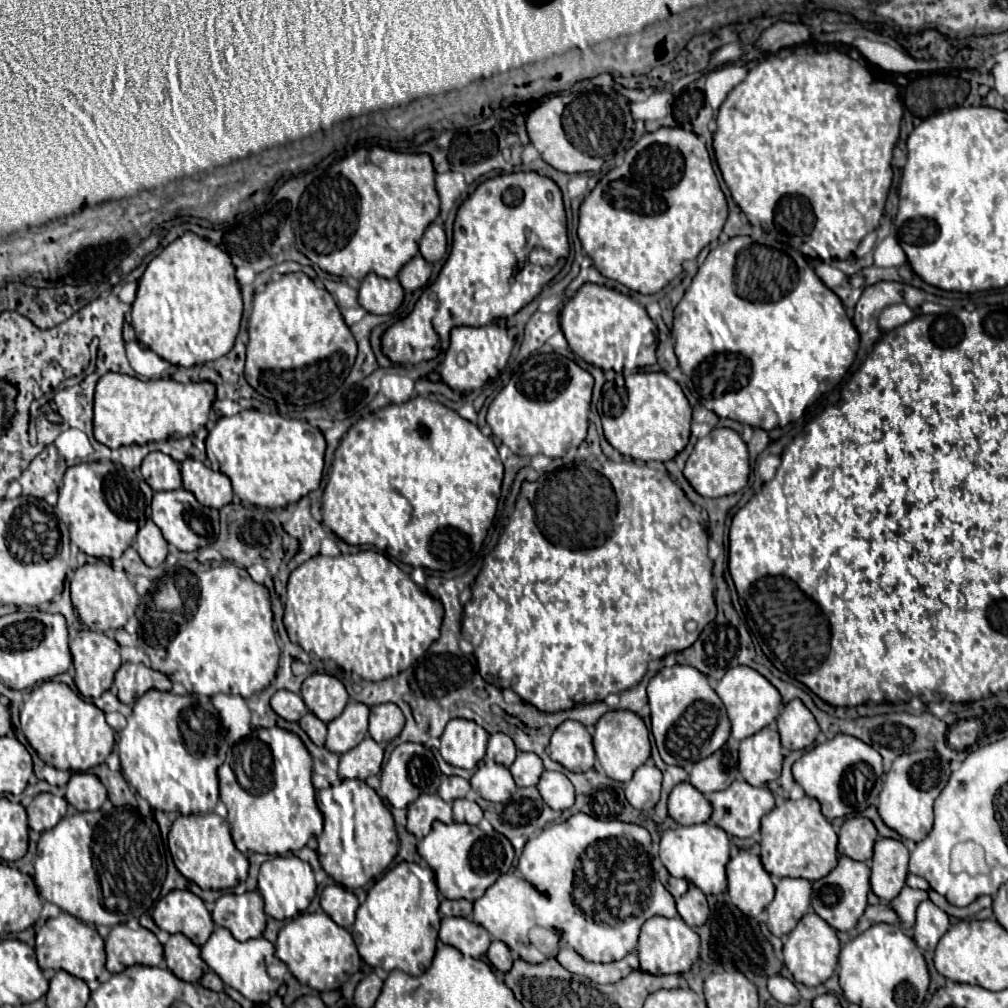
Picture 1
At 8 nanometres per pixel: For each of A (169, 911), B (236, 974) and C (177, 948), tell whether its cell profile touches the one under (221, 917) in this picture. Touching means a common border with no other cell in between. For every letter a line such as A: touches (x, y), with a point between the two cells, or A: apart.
A: touches (212, 919)
B: touches (234, 936)
C: apart

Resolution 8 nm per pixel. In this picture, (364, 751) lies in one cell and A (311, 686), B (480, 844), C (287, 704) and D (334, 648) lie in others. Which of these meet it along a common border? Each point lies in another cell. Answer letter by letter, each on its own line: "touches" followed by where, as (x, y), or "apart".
A: apart
B: apart
C: apart
D: apart

